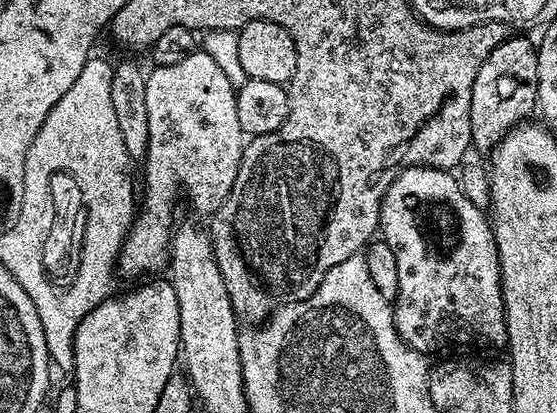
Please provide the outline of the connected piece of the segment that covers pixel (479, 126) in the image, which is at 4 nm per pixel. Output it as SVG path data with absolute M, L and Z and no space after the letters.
M506 39L480 65L472 85L470 110L470 141L475 148L493 152L498 142L520 123L535 114L538 101L538 49L526 39Z

